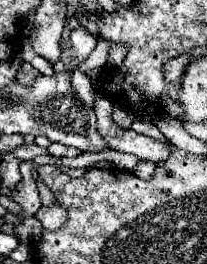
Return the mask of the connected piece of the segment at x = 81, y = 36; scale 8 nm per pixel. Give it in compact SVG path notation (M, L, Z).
M77 26L75 30L71 30L71 54L77 60L85 60L91 50L95 48L97 38L91 38L91 34L87 34L87 30L83 30L83 26Z

